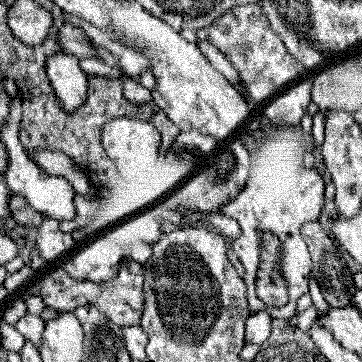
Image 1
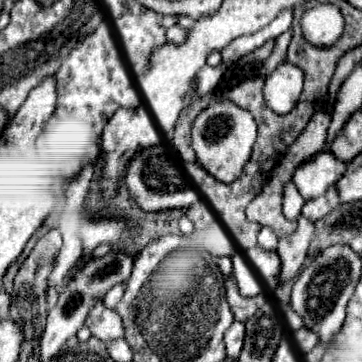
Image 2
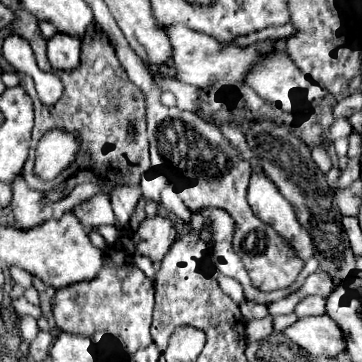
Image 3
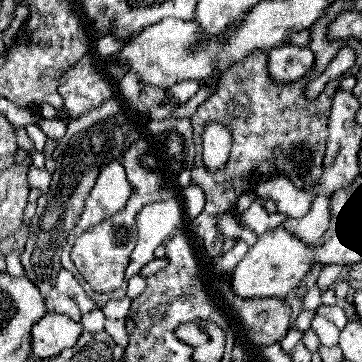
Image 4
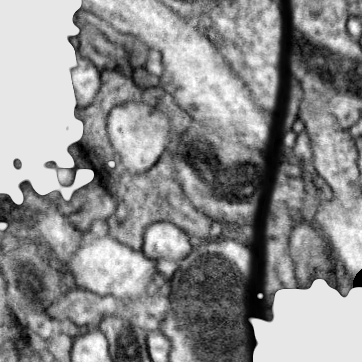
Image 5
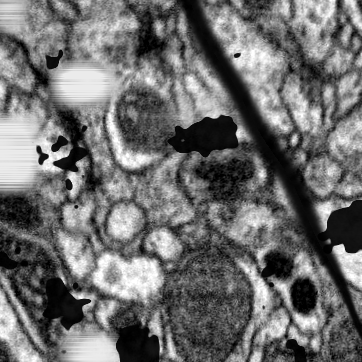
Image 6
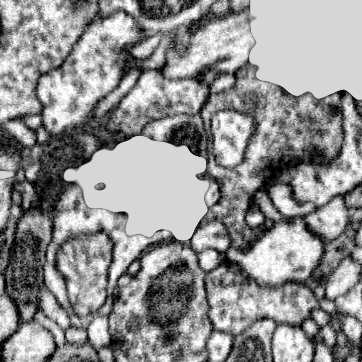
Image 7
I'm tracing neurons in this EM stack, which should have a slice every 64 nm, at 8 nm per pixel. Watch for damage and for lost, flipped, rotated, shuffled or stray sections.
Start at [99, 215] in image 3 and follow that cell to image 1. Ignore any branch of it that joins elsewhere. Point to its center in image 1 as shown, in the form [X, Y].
[85, 208]

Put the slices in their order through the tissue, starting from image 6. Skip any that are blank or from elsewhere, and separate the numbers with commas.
6, 2, 5, 1, 7, 4, 3

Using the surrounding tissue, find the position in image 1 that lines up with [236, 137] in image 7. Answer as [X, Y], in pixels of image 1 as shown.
[128, 148]

